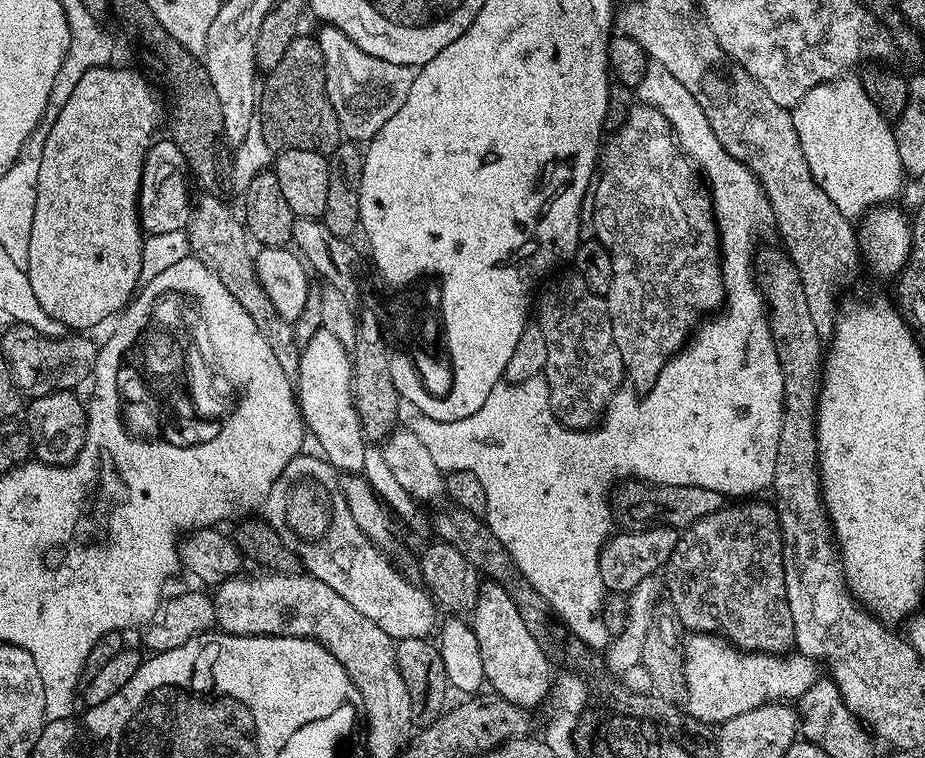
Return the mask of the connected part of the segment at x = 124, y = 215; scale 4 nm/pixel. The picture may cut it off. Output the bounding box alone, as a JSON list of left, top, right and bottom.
[26,67,160,330]

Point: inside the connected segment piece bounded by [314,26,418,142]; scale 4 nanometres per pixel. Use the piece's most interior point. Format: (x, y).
(365, 92)

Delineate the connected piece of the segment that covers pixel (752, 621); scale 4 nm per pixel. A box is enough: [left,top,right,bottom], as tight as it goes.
[662,498,794,654]

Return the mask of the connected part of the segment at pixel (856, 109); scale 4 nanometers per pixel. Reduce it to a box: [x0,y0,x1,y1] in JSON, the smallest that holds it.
[791,79,906,218]

